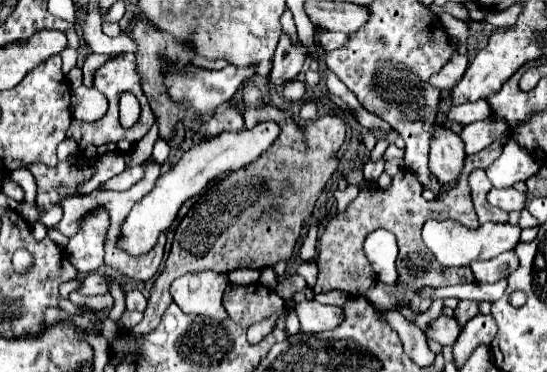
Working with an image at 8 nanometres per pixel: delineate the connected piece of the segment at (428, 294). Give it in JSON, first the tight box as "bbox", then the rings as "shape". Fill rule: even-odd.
{"bbox":[417,277,508,303],"shape":[[[506,277],[500,279],[492,286],[483,286],[483,284],[475,282],[438,289],[425,287],[419,290],[417,294],[422,298],[429,298],[432,300],[454,297],[459,300],[488,301],[494,303],[503,296],[507,287],[507,281],[508,278]]]}

